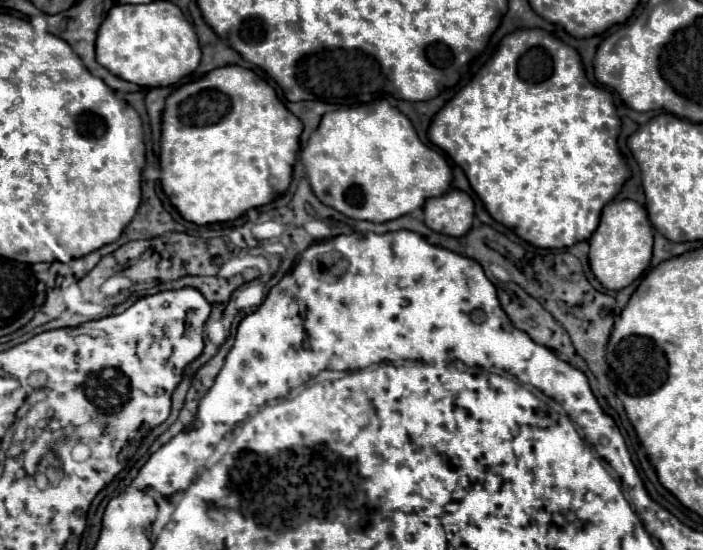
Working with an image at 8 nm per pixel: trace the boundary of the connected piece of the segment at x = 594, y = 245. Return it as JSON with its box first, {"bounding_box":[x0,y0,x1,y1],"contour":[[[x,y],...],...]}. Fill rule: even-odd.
{"bounding_box":[590,199,654,291],"contour":[[[630,199],[610,201],[602,209],[602,219],[594,235],[590,237],[590,269],[596,279],[612,291],[628,287],[634,279],[638,279],[650,265],[652,247],[654,247],[654,233],[648,219],[646,209]]]}

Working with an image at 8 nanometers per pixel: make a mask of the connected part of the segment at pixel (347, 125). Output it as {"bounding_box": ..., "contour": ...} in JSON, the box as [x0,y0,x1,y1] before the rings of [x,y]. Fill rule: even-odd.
{"bounding_box":[300,99,452,223],"contour":[[[386,99],[356,107],[341,107],[326,113],[318,129],[310,135],[308,145],[302,149],[300,161],[306,169],[312,191],[324,205],[334,207],[350,219],[364,219],[372,223],[392,221],[416,209],[422,209],[426,199],[444,195],[452,183],[452,169],[446,157],[424,145],[418,139],[410,119],[392,107]]]}

